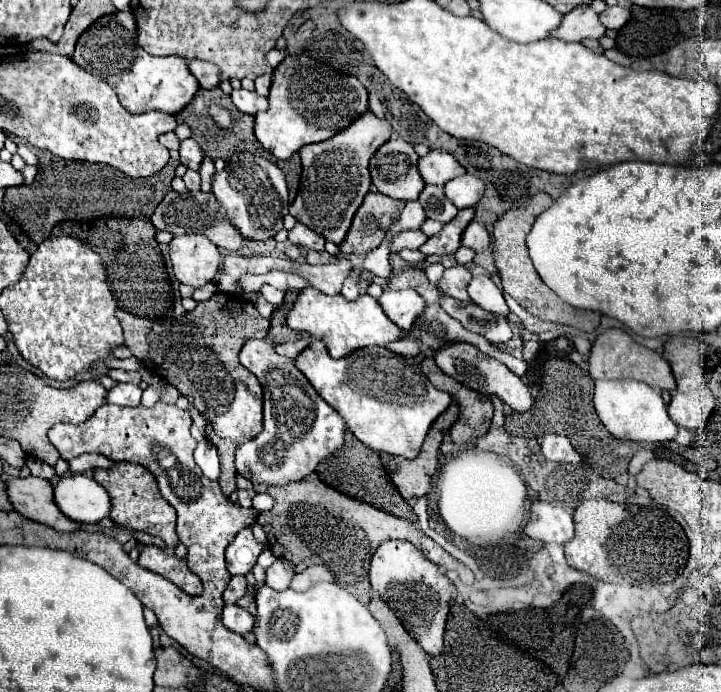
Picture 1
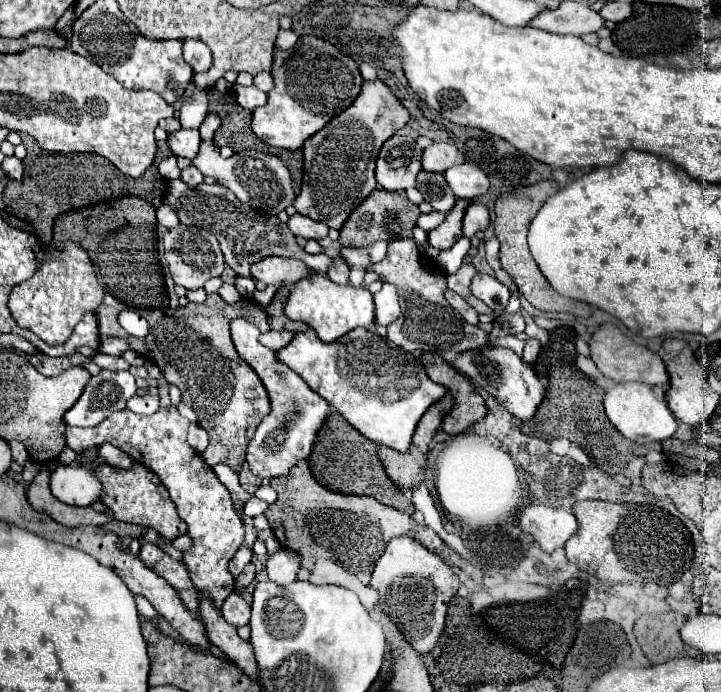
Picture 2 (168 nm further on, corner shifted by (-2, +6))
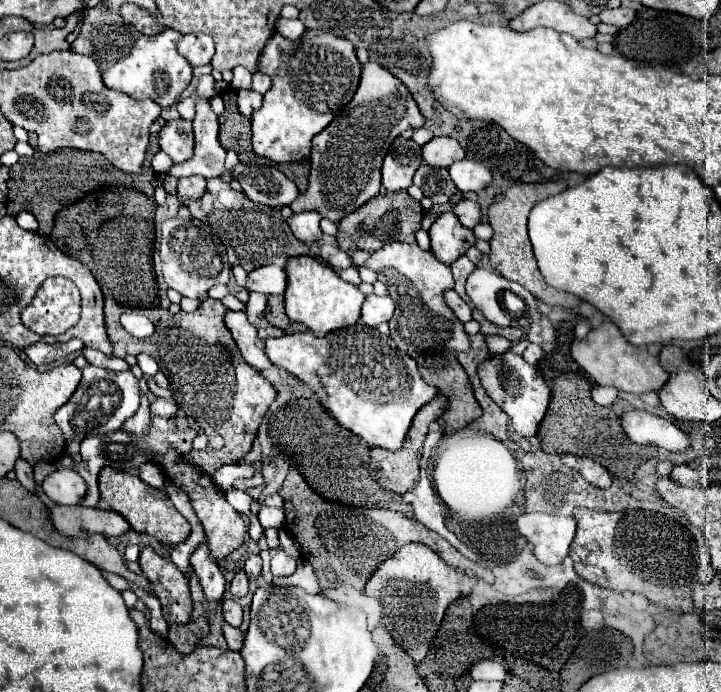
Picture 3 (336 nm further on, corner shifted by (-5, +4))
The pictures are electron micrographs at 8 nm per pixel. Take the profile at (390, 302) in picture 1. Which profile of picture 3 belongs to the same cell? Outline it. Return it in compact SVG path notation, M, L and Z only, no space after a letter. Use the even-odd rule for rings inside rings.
M371 294L365 298L363 310L361 310L361 322L375 328L381 322L389 322L393 312L395 312L395 302L389 296Z

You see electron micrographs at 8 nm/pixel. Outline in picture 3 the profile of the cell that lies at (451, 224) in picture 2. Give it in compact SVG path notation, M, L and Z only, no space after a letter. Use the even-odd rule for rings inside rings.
M445 212L433 222L429 228L429 238L433 256L443 264L451 264L475 244L473 230L459 224L453 212Z

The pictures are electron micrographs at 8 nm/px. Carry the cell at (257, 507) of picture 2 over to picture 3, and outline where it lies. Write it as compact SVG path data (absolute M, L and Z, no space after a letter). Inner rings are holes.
M263 506L259 510L259 522L263 528L277 528L281 530L283 524L285 524L285 514L283 514L283 508L269 508L269 506Z

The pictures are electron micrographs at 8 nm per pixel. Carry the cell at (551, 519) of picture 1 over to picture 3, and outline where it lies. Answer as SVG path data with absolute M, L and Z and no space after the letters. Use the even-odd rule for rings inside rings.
M531 512L521 514L517 518L517 530L527 538L527 542L533 546L535 556L551 556L551 550L569 550L573 536L575 536L575 518L569 516L549 516L543 512Z

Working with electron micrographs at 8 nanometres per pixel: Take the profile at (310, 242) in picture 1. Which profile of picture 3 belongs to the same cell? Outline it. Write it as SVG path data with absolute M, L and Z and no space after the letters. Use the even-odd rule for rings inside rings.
M299 212L299 214L291 214L287 218L287 224L289 224L291 232L295 234L295 238L299 238L305 244L321 240L319 222L321 222L319 212Z

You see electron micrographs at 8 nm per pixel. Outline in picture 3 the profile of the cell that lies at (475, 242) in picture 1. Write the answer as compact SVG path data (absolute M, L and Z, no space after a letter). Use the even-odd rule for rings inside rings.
M459 200L453 204L453 214L457 214L459 222L465 228L473 228L477 222L481 222L481 210L477 202L471 200Z

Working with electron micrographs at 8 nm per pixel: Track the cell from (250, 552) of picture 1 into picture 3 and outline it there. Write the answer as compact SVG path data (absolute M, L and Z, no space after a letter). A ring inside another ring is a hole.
M243 570L235 572L235 578L233 578L229 590L231 590L231 594L233 594L235 598L243 598L243 596L247 594L247 576L245 576Z

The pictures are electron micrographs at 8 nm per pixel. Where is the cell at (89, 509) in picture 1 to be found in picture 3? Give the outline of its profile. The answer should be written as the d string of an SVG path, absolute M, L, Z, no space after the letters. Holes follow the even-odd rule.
M59 468L53 474L49 474L43 480L41 488L47 494L47 498L55 504L79 504L81 496L85 496L87 492L85 480L75 470L67 468Z

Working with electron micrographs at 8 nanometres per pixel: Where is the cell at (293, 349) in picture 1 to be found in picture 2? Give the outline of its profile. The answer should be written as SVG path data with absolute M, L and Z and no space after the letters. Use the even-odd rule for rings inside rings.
M270 330L270 332L266 332L266 334L260 336L260 342L262 342L264 346L268 346L270 350L282 350L292 338L294 338L294 334L288 332L288 330L282 330L282 332Z

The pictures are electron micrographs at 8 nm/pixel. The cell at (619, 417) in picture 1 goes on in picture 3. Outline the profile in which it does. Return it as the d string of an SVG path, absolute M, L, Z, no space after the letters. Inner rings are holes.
M631 410L623 416L623 430L635 444L653 444L667 452L685 452L693 440L679 430L671 420L663 420L657 414L645 410Z

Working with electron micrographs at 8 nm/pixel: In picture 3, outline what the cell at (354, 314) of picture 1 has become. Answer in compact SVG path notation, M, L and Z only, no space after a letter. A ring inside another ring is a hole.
M295 256L287 260L285 274L285 312L291 320L305 324L315 336L325 336L327 332L359 322L365 296L357 286L345 282L329 264L321 264L313 256Z

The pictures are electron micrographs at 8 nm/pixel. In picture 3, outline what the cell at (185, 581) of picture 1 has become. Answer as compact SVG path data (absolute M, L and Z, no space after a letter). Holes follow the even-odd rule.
M145 546L141 550L139 564L155 596L161 602L161 610L167 624L187 624L191 620L193 610L189 580L171 560L157 556L151 546Z

